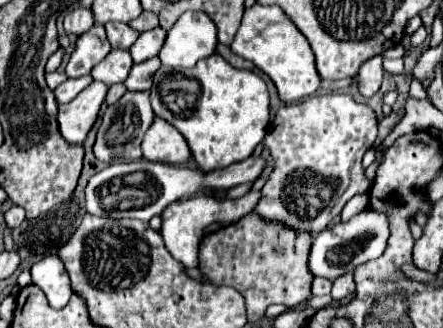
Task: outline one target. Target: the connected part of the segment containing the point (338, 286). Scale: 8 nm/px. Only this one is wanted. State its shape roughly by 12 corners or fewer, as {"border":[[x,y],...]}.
{"border":[[345,273],[333,281],[331,297],[345,299],[355,291],[353,273]]}

